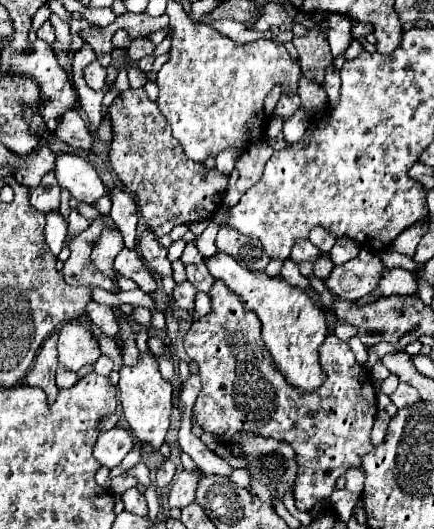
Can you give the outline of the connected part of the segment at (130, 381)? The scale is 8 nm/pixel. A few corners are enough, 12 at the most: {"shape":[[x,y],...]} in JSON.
{"shape":[[158,360],[122,366],[118,388],[134,438],[160,450],[172,386]]}

